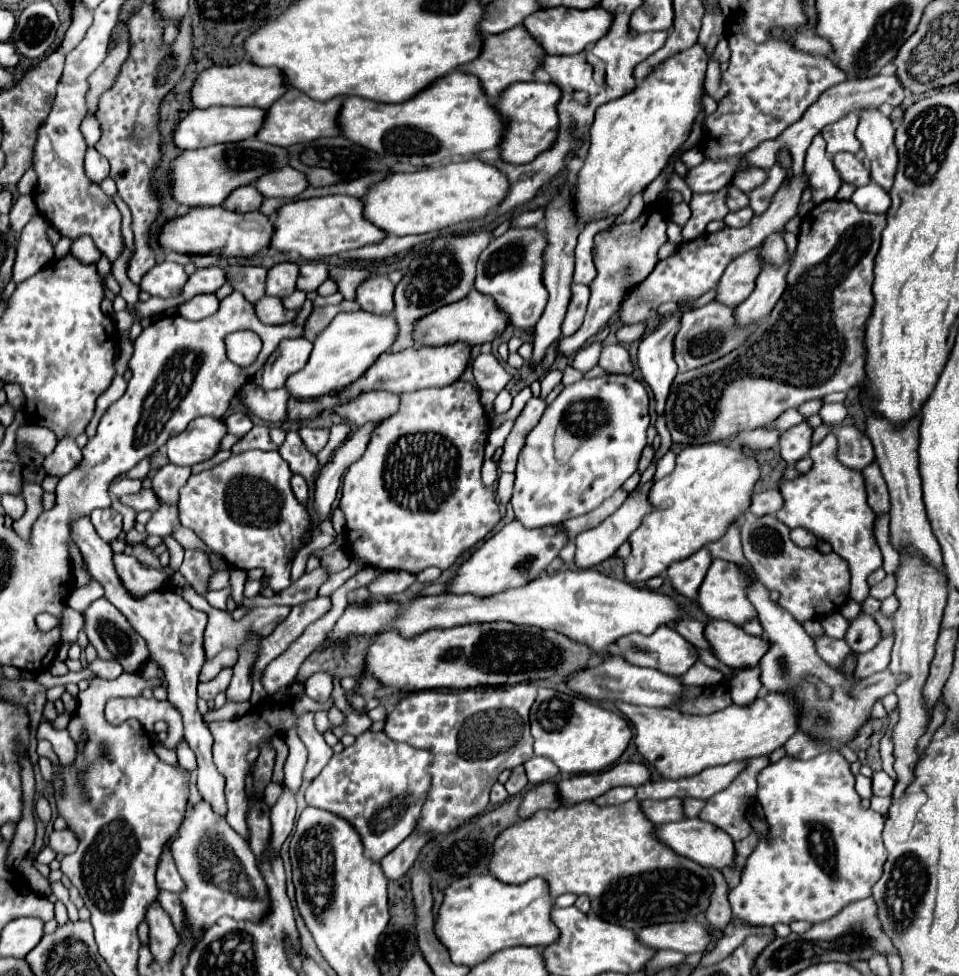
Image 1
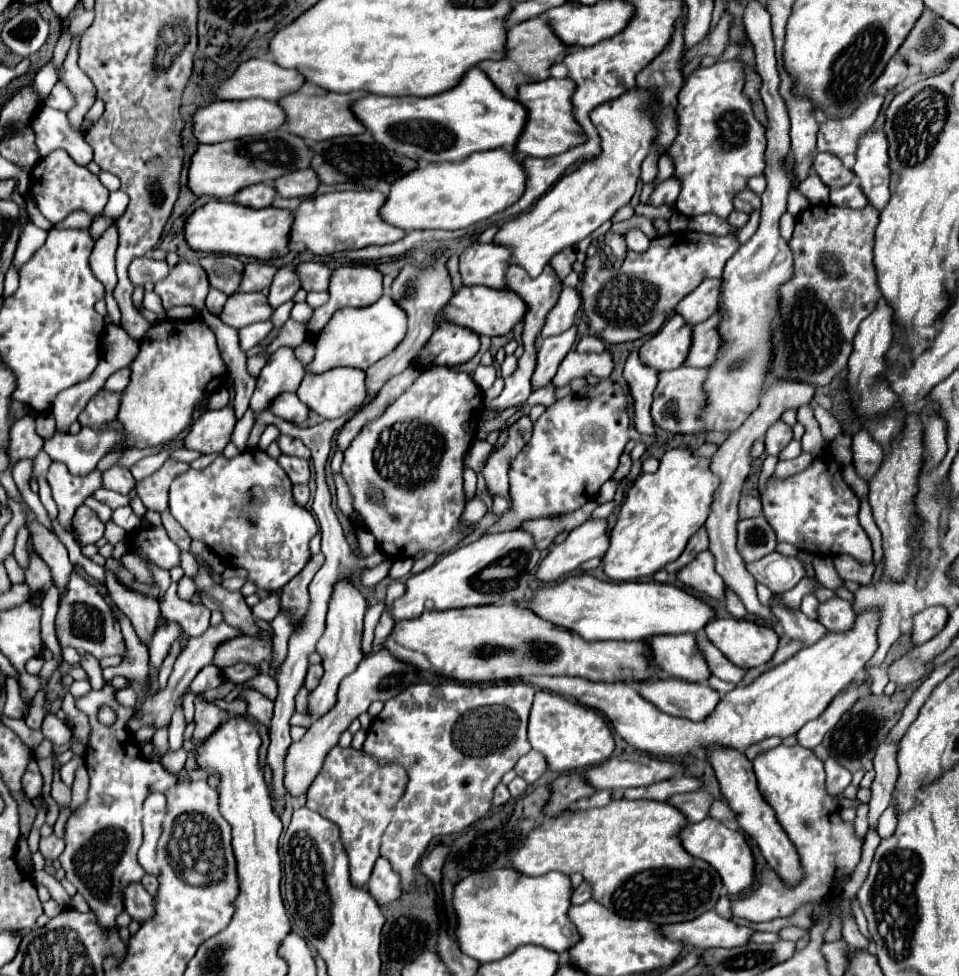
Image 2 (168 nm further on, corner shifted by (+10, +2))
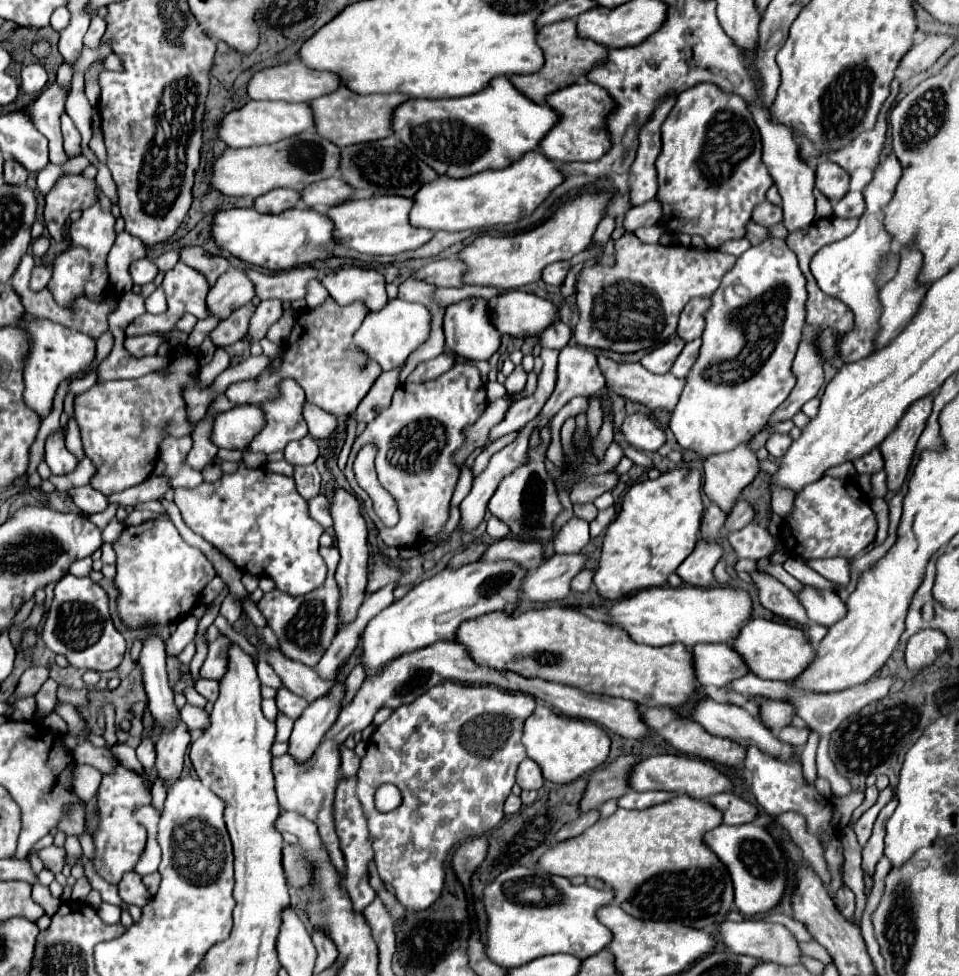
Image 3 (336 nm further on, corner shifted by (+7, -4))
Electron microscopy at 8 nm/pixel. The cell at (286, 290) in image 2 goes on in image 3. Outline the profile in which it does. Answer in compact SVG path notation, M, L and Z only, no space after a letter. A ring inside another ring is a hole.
M261 301L261 305L257 307L257 311L253 313L251 321L249 321L249 331L247 335L251 337L251 341L261 341L267 335L267 329L281 317L283 309L281 309L281 301Z

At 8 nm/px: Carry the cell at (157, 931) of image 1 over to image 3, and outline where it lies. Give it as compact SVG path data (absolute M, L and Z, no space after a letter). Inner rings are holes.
M135 871L125 873L125 877L121 877L121 881L119 881L117 887L119 887L119 897L125 903L133 903L133 905L143 907L151 899L149 891L141 883L141 875L137 875Z

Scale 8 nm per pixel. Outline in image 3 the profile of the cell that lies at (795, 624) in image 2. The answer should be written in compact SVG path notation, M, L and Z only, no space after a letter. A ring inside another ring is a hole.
M751 571L749 577L755 583L755 587L759 589L759 599L761 599L763 607L767 607L775 615L781 615L783 619L793 621L797 625L809 623L803 605L781 581L777 581L773 575L763 573L763 571Z

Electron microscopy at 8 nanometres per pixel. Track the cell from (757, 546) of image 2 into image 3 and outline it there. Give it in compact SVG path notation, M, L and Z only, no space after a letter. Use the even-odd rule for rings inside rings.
M749 523L745 525L745 529L729 533L729 543L739 559L747 557L753 561L761 557L769 557L771 551L775 549L775 537L757 523Z

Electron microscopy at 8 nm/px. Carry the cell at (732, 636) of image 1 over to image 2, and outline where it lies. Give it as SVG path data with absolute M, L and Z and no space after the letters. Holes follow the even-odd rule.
M712 619L704 631L734 665L744 669L764 665L778 647L778 635L772 627L766 627L764 635L760 625L746 619Z

